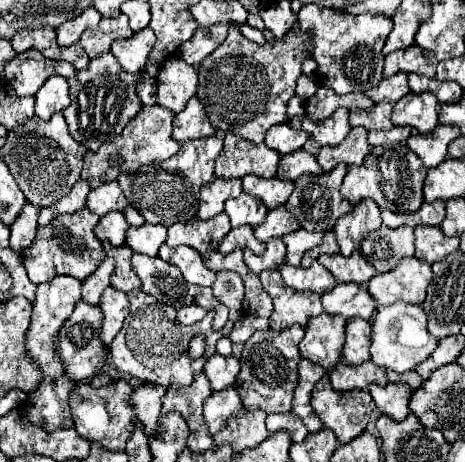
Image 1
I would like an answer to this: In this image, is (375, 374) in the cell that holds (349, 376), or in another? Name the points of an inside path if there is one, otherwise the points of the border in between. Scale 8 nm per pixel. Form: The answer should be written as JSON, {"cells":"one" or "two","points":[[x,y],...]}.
{"cells":"one","points":[[362,372]]}

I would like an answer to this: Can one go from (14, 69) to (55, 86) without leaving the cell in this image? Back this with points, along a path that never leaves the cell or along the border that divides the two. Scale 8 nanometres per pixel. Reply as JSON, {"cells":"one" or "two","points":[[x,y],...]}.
{"cells":"two","points":[[34,96],[38,92],[38,89],[40,89],[40,87],[42,87],[42,85],[50,77],[60,76],[68,79]]}

